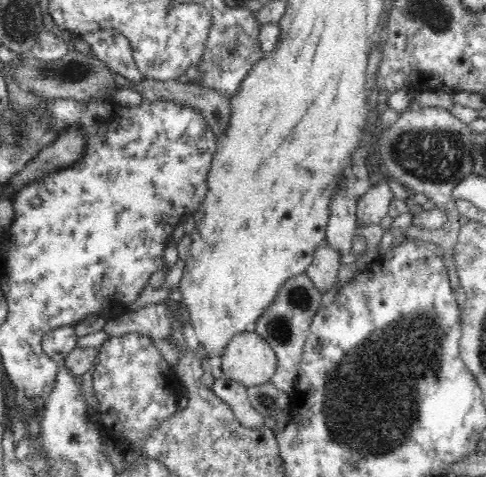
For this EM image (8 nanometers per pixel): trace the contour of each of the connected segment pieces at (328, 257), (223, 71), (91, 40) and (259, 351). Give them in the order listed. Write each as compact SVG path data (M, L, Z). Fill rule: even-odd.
M324 240L316 249L313 261L305 273L312 279L318 291L324 294L337 282L340 266L342 266L342 255Z
M227 6L224 12L210 8L210 12L212 24L199 68L200 76L194 83L229 98L238 94L243 79L253 70L254 64L265 56L258 41L261 24L257 20L257 12L242 7Z
M101 29L86 34L82 39L90 45L92 54L102 60L112 72L132 83L143 82L145 77L132 56L130 42L118 30Z
M254 329L230 338L221 356L224 376L244 386L258 386L271 380L276 372L276 353Z

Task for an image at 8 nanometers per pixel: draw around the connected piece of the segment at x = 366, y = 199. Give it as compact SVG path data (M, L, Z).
M380 181L374 184L357 200L357 227L380 223L380 220L388 215L388 207L392 202L392 198L395 197L388 185L388 181Z

